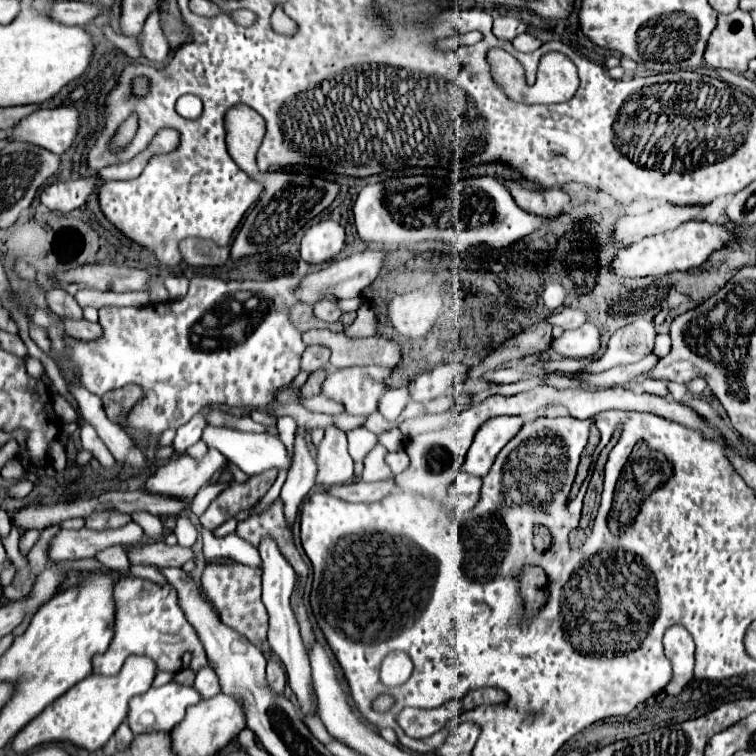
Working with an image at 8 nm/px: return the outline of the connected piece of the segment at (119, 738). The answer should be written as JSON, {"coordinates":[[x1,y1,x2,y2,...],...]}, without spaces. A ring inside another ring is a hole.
{"coordinates":[[121,723,117,733,115,733,115,743,117,743,117,751,127,751,131,747,131,741,133,741,133,731,129,729,127,723]]}

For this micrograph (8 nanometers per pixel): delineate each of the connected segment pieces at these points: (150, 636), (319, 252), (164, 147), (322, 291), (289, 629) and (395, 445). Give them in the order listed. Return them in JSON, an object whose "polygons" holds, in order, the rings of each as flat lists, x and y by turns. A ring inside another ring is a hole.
{"polygons":[[[121,577,115,589,115,601,117,601,115,639,111,641,107,653,93,659,95,673,117,675,129,655,151,657,157,663,159,671,179,671,185,653,193,655,189,665,193,671,199,671,199,667,207,665,207,657,205,651,201,649,201,643,197,641,197,633,193,633,193,627,189,625,189,621,185,621,185,615,177,605,177,593,173,593,169,585,157,585,147,579]],[[319,221,305,231,301,239,301,257,307,263,323,263,333,259,345,241,345,229,337,221]],[[169,128,162,129,154,137,154,155,172,151,179,144,179,139,178,131]],[[367,249,367,251,361,251,361,253,353,253,349,257,335,259,325,269,303,277,301,285,297,287,297,293,299,293,299,297,301,297,303,303,313,303,313,305,317,301,321,301,321,299,327,299,327,297,337,297,337,299,357,297,365,287,369,287,377,279,379,271,387,263,387,257,389,257,389,253,383,251,383,249,379,249,379,251]],[[265,535,261,539,259,553,261,553,261,559,263,559,263,603,265,603,267,613,269,613,269,633,267,633,269,645,273,649,273,653,281,659,281,663,285,665,287,681,289,681,291,691,297,697,299,711,303,715,313,715,313,713,317,715,317,705,315,705,313,689,311,689,309,657,307,657,307,651,305,651,305,645,303,645,303,639,301,639,297,617,295,617,293,607,291,607,291,595,293,595,295,583,297,583,295,571,287,563,287,559,281,555,281,551,279,551,279,547,277,547,277,543,271,535]],[[391,429,383,435,379,435,379,443,385,445,389,451,401,451,405,447,405,437,401,435,399,429]]]}

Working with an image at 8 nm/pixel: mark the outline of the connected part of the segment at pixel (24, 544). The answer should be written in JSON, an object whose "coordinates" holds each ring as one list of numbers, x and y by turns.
{"coordinates":[[35,529,25,531,25,537,23,537,23,539,21,539,21,543,19,543,21,551,27,555,27,553,29,553,29,549,37,543,37,539,39,539,39,531,35,531]]}

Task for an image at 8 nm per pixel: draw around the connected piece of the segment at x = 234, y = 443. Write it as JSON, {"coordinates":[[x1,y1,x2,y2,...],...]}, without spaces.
{"coordinates":[[211,427,205,429,203,433,203,441,207,443,207,447,215,447,219,449,233,465,237,465,243,473,247,475,259,475,265,473,269,469,277,469,277,471,287,471,291,467,291,455,287,451,287,447,281,443,279,437,269,435,269,433,241,433,237,429,225,429,225,427]]}

